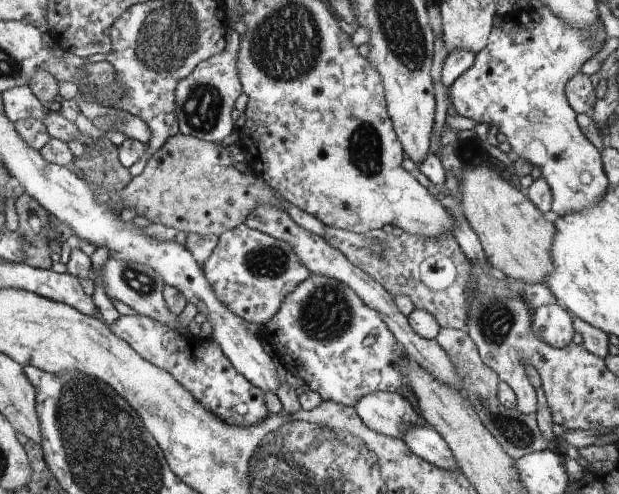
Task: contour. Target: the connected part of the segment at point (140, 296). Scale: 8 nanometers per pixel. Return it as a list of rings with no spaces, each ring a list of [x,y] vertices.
[[[108,255],[108,261],[100,267],[99,277],[104,293],[112,301],[121,301],[130,306],[139,316],[147,316],[151,320],[157,320],[163,325],[174,326],[176,315],[172,314],[163,297],[165,282],[163,278],[154,272],[149,265],[136,263],[136,261],[122,261]]]

